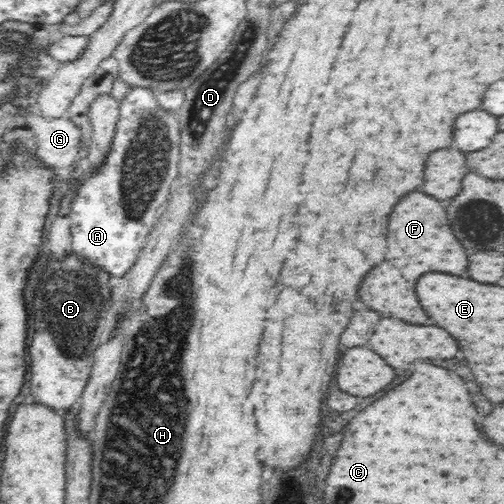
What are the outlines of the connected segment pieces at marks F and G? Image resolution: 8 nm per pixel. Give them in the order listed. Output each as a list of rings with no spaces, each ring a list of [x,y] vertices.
[[[412,192],[404,196],[398,206],[394,208],[390,216],[387,234],[387,250],[380,266],[376,266],[360,286],[360,298],[362,302],[376,312],[390,314],[394,318],[402,318],[412,324],[434,324],[432,318],[426,316],[422,310],[414,282],[424,272],[446,272],[446,274],[464,274],[468,266],[466,250],[458,242],[458,238],[452,234],[452,228],[446,218],[446,210],[440,206],[438,200],[422,194]]]
[[[34,105],[26,109],[19,106],[16,110],[35,134],[38,161],[54,170],[76,165],[82,144],[82,129],[78,125],[70,118],[46,119]]]

